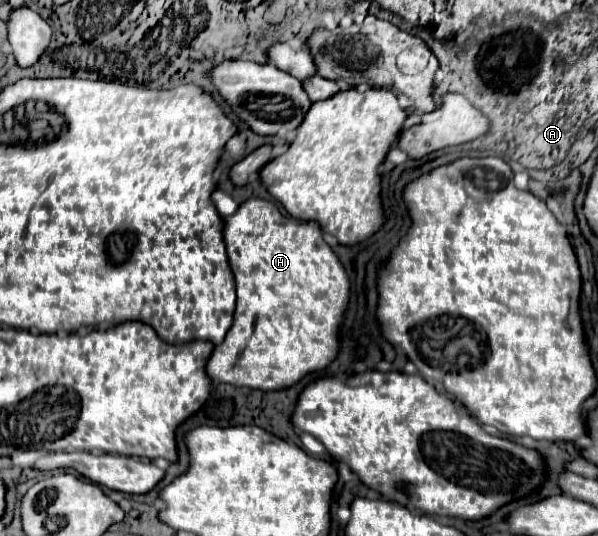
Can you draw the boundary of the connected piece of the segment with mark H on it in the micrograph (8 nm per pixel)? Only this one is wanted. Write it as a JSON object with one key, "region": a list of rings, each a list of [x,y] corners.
{"region":[[[251,198],[245,204],[239,206],[239,210],[225,218],[225,246],[227,246],[227,256],[229,256],[229,264],[231,270],[235,274],[235,282],[237,282],[237,310],[235,310],[235,322],[231,326],[231,330],[227,332],[223,344],[215,346],[209,364],[207,364],[207,374],[213,378],[213,382],[227,382],[233,386],[247,386],[247,388],[257,388],[257,390],[283,390],[283,388],[291,388],[295,386],[301,378],[305,378],[311,372],[317,370],[325,370],[339,354],[341,342],[339,342],[339,332],[345,320],[345,312],[349,306],[349,276],[343,268],[343,264],[339,262],[337,254],[329,248],[329,244],[323,240],[323,234],[319,230],[319,226],[315,226],[313,222],[303,222],[303,220],[295,220],[285,216],[277,204],[269,202],[269,200],[261,200],[261,198]]]}

